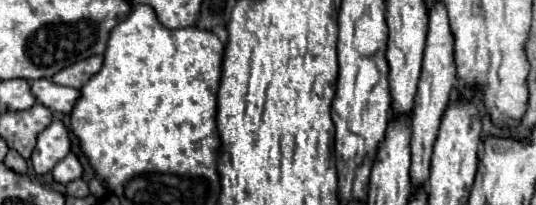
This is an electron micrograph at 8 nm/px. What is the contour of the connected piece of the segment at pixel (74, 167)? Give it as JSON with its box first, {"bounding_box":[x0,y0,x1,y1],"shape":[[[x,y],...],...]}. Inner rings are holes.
{"bounding_box":[52,153,84,183],"shape":[[[70,153],[62,161],[56,163],[56,167],[52,169],[52,175],[60,183],[70,183],[70,181],[82,177],[82,171],[84,171],[84,167],[82,167],[80,159],[74,153]]]}

